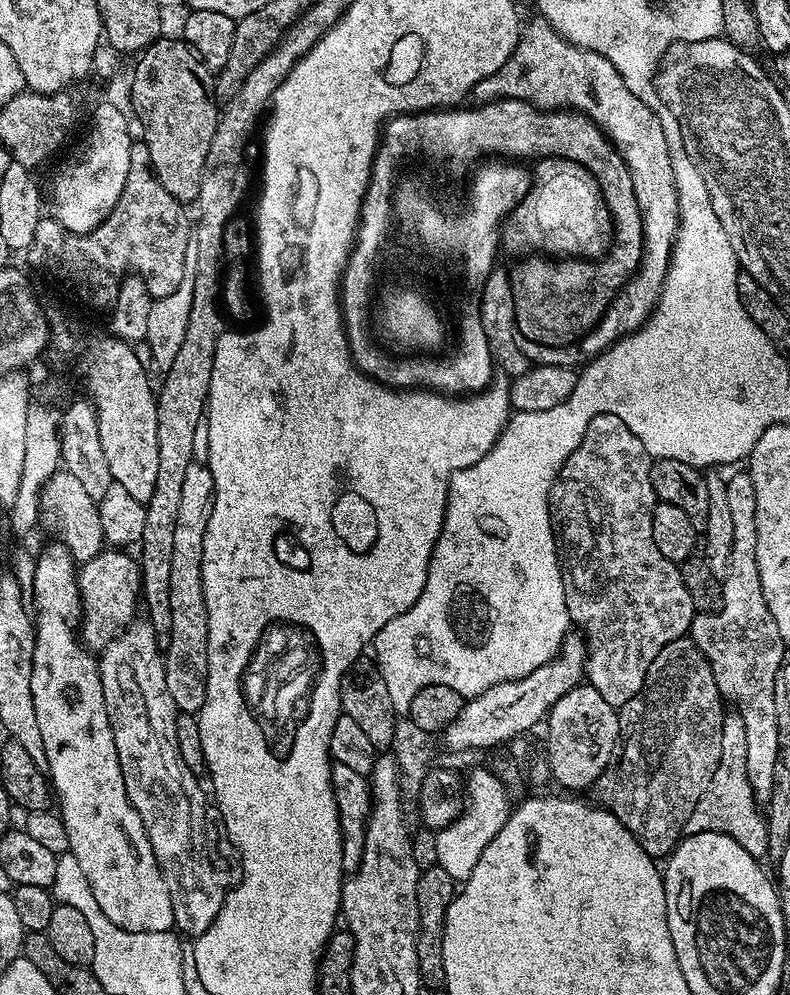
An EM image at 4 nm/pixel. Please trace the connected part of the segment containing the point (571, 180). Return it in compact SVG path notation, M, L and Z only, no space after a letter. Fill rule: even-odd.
M548 157L532 168L527 194L504 220L501 247L517 256L547 254L560 258L599 259L611 245L614 221L595 173L581 161Z

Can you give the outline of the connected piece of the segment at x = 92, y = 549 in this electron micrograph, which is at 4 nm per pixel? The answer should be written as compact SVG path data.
M57 470L44 483L40 491L40 515L39 519L53 532L55 539L70 550L72 559L77 562L93 560L101 555L106 541L102 530L102 518L100 506L97 500L86 494L85 488L74 478L74 474L63 470Z

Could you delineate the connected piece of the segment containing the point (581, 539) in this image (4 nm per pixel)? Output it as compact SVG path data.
M609 412L598 414L586 426L582 442L568 455L548 491L548 513L556 535L568 619L581 628L577 629L588 647L588 661L584 663L586 680L614 706L623 706L642 690L650 662L658 658L658 650L687 637L694 615L690 590L679 567L654 546L652 511L658 501L650 482L652 461L646 446L642 446L622 418Z

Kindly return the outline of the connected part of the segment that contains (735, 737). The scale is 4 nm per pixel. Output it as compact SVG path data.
M735 714L725 715L722 722L722 758L718 758L718 770L710 778L710 786L698 798L694 814L686 818L684 836L693 836L703 832L726 834L746 850L755 860L763 861L769 855L767 850L768 821L761 805L750 786L746 768L746 722Z

